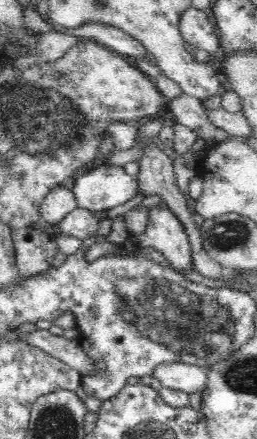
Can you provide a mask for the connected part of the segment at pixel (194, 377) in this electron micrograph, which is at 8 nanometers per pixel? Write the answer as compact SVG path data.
M166 363L158 366L152 377L158 378L162 387L186 394L204 393L208 387L209 369L184 363Z

